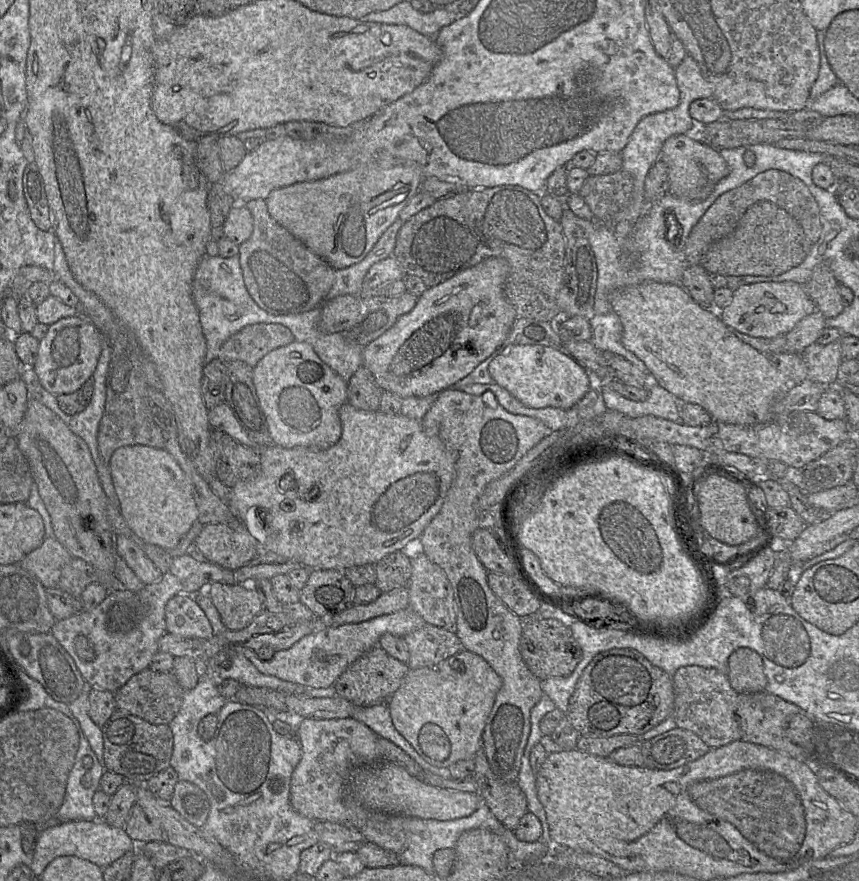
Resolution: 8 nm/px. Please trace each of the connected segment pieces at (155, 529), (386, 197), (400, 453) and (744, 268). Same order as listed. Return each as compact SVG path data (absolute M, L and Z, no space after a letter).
M128 445L112 455L110 472L121 514L144 542L170 551L198 521L198 508L186 473L165 448Z
M376 161L325 179L296 183L272 190L265 199L270 216L335 270L362 261L382 234L398 219L401 210L420 191L425 177L421 169L406 162L383 168Z
M344 403L339 409L342 433L336 444L320 451L307 447L284 448L269 445L262 448L260 472L252 479L238 482L230 488L227 504L233 514L246 526L250 534L261 545L261 551L271 551L299 562L308 569L345 569L364 564L373 564L389 553L408 549L412 551L418 545L418 540L426 526L440 511L447 492L455 476L457 451L448 448L438 435L428 435L421 420L406 416L388 415L379 411L367 412Z
M758 202L745 212L730 235L711 245L699 265L709 274L725 277L774 277L798 267L812 247L800 224L786 211L770 202Z

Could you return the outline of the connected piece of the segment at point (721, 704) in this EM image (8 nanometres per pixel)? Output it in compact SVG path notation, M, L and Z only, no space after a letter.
M683 666L672 675L672 684L672 717L678 728L695 733L710 748L742 739L736 716L738 693L731 687L726 671L701 666Z

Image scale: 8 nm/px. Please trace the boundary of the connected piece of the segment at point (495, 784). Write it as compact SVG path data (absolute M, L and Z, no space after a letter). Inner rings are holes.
M480 748L474 758L473 778L481 802L508 830L514 831L522 816L528 812L526 796L517 781L503 783L495 779L484 750Z

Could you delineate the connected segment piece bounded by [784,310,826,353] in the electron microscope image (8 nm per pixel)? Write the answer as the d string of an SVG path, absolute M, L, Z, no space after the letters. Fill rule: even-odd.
M818 310L804 317L785 335L786 352L784 353L801 353L816 342L825 326L826 318Z

